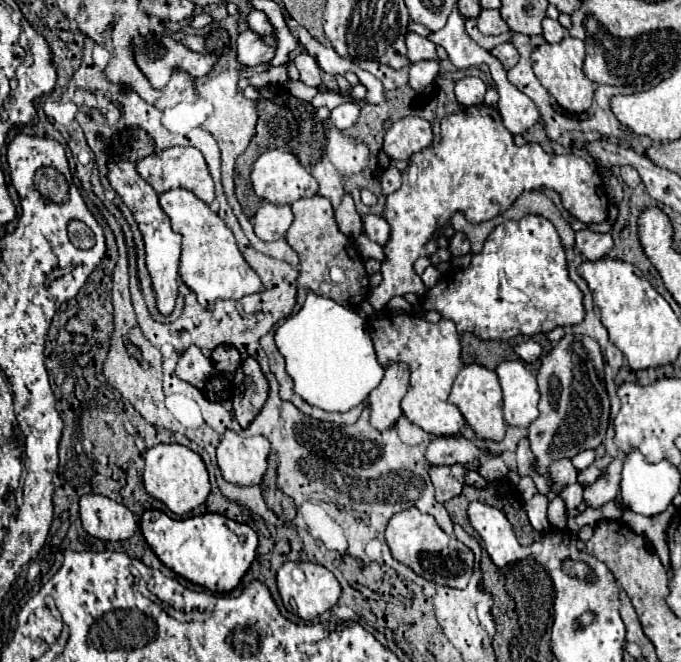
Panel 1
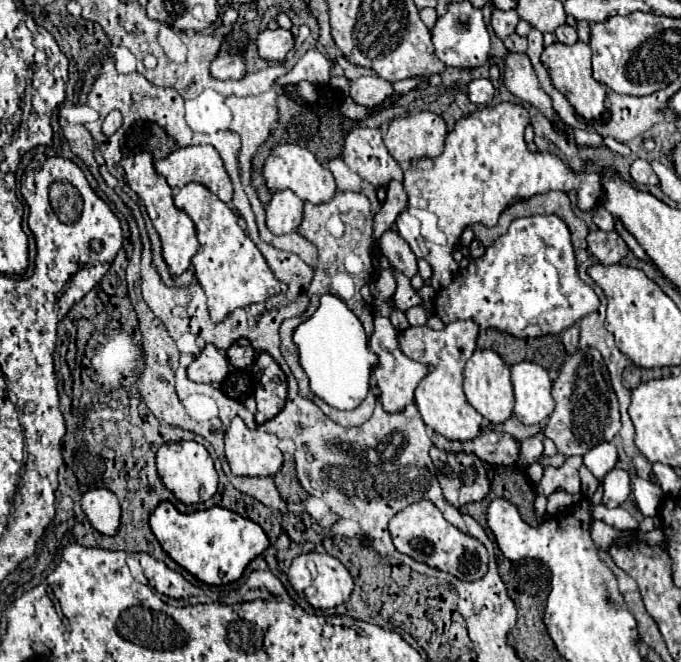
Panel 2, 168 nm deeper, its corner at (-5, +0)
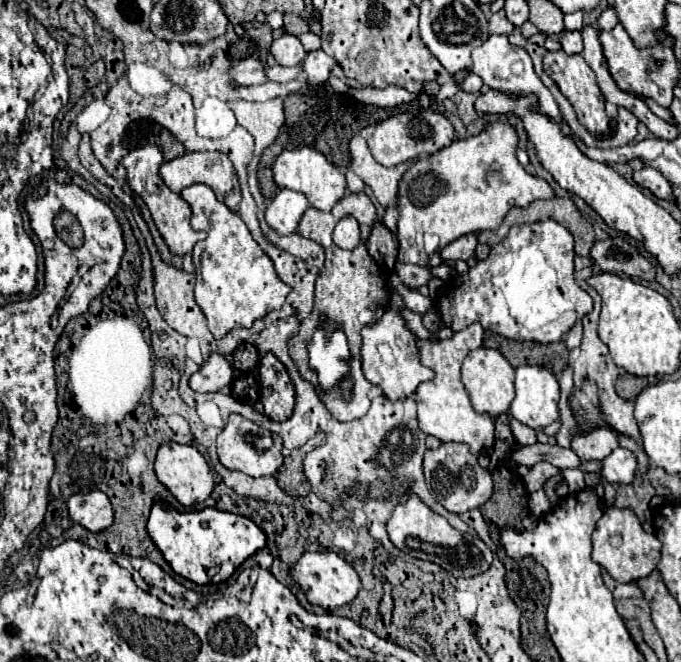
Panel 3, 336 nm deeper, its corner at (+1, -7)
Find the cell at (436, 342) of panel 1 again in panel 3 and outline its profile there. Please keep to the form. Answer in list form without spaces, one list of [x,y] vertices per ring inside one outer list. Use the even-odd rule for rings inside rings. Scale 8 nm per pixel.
[[[473,323],[453,333],[451,339],[437,339],[437,341],[417,339],[417,349],[421,351],[421,357],[419,357],[421,365],[435,371],[435,379],[421,383],[415,391],[419,427],[425,435],[433,435],[443,443],[455,441],[455,443],[469,445],[473,455],[479,455],[481,451],[487,451],[493,447],[493,419],[489,415],[479,415],[473,411],[467,391],[461,383],[459,371],[467,353],[473,349],[479,349],[481,343],[483,343],[483,327],[479,323]]]

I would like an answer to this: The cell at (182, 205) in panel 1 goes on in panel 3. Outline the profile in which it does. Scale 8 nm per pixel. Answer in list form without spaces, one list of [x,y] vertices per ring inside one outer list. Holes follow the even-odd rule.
[[[191,185],[181,191],[181,197],[193,211],[191,227],[207,233],[207,239],[199,241],[193,249],[193,265],[197,277],[195,299],[207,317],[213,337],[221,339],[235,327],[251,327],[253,321],[263,317],[267,311],[279,309],[291,289],[275,275],[271,259],[253,241],[241,217],[217,201],[215,193],[207,185]]]

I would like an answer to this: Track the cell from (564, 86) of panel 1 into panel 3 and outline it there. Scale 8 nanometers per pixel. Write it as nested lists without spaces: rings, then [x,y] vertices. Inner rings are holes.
[[[547,51],[543,57],[543,69],[557,83],[561,93],[571,101],[579,123],[591,135],[601,135],[609,129],[609,117],[605,115],[605,97],[597,85],[593,69],[587,65],[587,61],[581,55],[567,55],[565,51]]]

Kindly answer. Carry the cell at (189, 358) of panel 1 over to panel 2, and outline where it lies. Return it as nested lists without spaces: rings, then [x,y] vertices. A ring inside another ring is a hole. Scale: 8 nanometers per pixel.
[[[207,344],[203,352],[187,368],[187,374],[193,382],[221,382],[229,372],[229,360],[213,344]]]

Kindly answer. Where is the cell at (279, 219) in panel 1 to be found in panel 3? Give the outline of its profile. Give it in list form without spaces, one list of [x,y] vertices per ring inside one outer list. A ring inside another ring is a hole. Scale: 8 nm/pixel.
[[[281,189],[269,203],[269,207],[265,211],[265,221],[279,235],[291,235],[291,233],[295,233],[295,229],[301,221],[301,215],[305,213],[307,207],[309,207],[309,201],[303,193],[297,193],[291,189]]]

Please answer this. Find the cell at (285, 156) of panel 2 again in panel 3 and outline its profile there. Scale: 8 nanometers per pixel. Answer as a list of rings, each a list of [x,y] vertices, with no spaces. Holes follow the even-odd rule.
[[[303,147],[303,149],[295,149],[295,151],[283,151],[275,159],[271,169],[273,169],[273,181],[277,187],[301,191],[315,209],[331,211],[333,205],[345,195],[345,175],[339,169],[335,169],[325,159],[325,155],[321,155],[319,151],[315,151],[311,147]]]

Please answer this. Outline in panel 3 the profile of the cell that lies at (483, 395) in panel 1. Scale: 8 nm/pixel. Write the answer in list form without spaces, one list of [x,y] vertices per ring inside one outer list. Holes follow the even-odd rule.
[[[475,349],[471,351],[461,367],[461,381],[467,389],[467,395],[473,403],[473,409],[477,413],[485,413],[491,419],[497,419],[501,413],[509,411],[509,405],[515,397],[513,389],[513,379],[515,379],[515,369],[509,365],[509,361],[495,349]]]

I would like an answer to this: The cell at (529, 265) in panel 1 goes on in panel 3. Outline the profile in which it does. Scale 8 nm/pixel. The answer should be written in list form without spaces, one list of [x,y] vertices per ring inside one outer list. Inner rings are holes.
[[[547,219],[529,225],[515,225],[501,243],[491,247],[485,261],[479,261],[465,275],[457,277],[443,289],[437,301],[439,317],[443,325],[453,331],[461,331],[477,321],[483,325],[483,329],[515,341],[561,341],[575,321],[583,319],[593,309],[593,299],[583,289],[579,289],[573,279],[573,257],[573,235],[561,223]]]

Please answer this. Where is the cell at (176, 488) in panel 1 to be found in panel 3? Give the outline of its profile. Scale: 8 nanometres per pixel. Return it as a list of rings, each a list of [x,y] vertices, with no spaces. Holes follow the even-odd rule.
[[[173,441],[161,445],[157,459],[155,459],[155,473],[157,473],[157,479],[185,507],[191,507],[193,503],[203,503],[213,491],[211,469],[209,469],[207,461],[203,459],[203,455],[191,445],[179,445],[179,443],[173,443]]]

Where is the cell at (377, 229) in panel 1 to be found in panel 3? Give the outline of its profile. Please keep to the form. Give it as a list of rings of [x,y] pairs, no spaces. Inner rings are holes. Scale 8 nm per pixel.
[[[395,263],[395,273],[409,289],[419,289],[421,285],[427,285],[427,281],[431,279],[431,271],[427,267],[409,263]]]

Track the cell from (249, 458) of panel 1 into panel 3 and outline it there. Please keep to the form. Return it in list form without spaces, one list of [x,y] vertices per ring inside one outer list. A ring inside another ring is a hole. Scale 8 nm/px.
[[[231,415],[225,429],[217,437],[217,455],[219,461],[229,469],[229,471],[241,471],[245,475],[253,477],[265,477],[265,475],[275,475],[281,465],[283,457],[279,453],[281,449],[281,437],[257,427],[255,423],[243,419],[241,415]]]

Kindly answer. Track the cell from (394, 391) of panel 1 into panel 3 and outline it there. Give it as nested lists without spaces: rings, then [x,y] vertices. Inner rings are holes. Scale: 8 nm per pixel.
[[[393,309],[385,311],[375,325],[363,327],[361,335],[363,335],[363,347],[361,347],[363,373],[371,383],[381,387],[387,399],[393,401],[407,399],[409,395],[415,393],[419,383],[433,379],[435,373],[419,363],[419,349],[415,347],[415,335],[405,327],[401,311]]]

